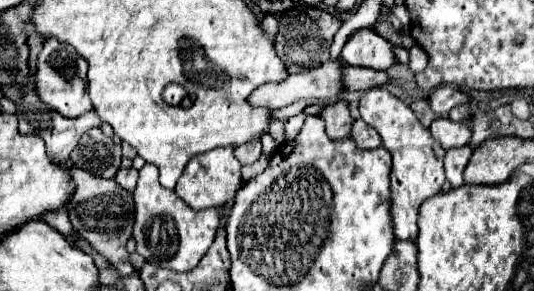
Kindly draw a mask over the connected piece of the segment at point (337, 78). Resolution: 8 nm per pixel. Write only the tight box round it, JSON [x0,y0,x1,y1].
[250,60,342,110]

